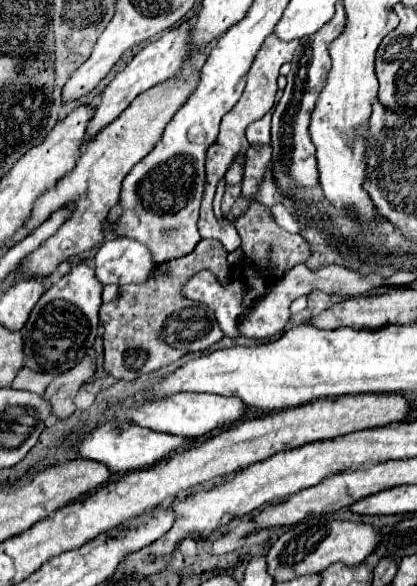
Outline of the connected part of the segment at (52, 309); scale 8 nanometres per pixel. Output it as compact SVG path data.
M78 262L68 274L52 284L36 308L30 312L28 324L22 328L24 336L24 366L36 372L66 372L74 368L92 348L98 330L98 310L102 304L102 284L96 280L94 268L88 262Z

